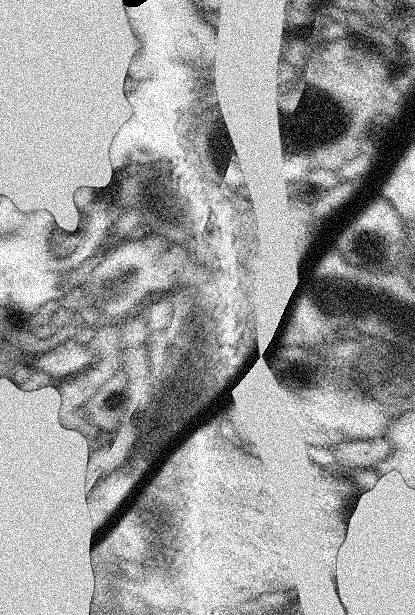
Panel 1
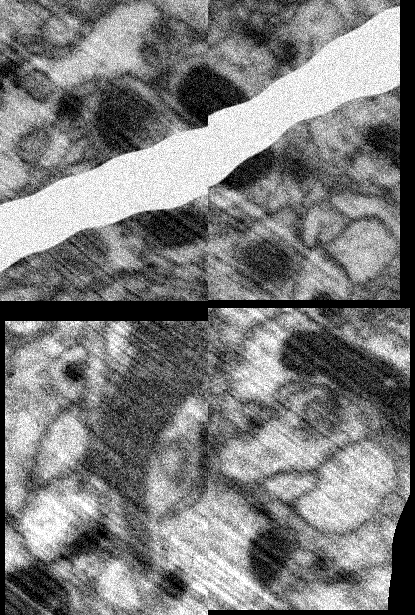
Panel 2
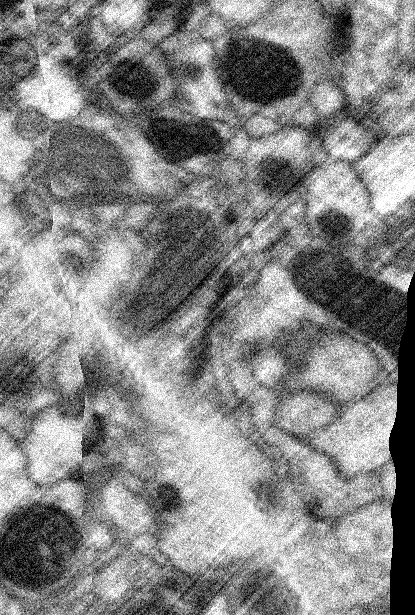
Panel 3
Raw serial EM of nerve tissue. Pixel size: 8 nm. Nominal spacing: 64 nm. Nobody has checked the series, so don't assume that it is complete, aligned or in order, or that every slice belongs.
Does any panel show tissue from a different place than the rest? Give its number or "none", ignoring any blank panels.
none

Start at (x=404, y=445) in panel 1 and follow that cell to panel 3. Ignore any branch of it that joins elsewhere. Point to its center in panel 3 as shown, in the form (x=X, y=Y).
(x=365, y=439)

